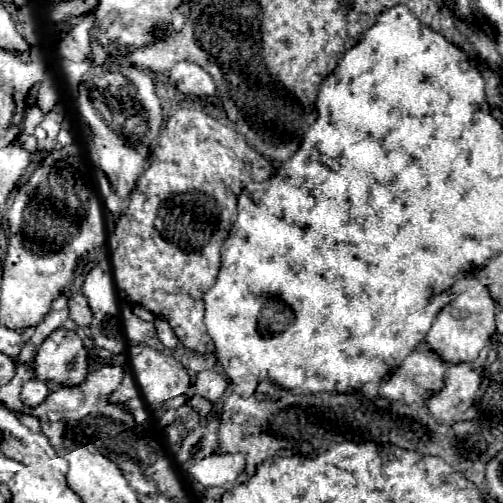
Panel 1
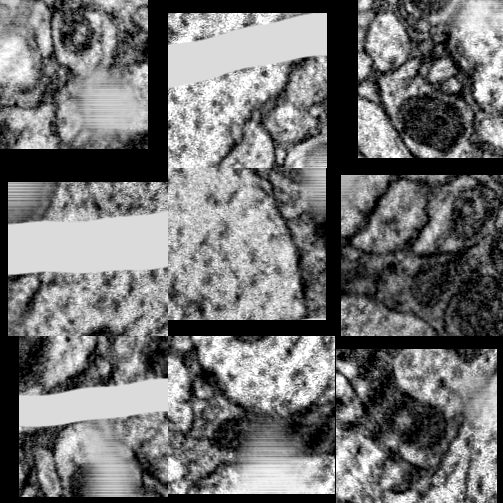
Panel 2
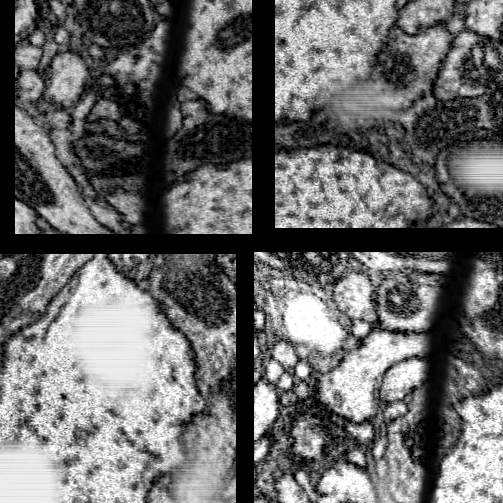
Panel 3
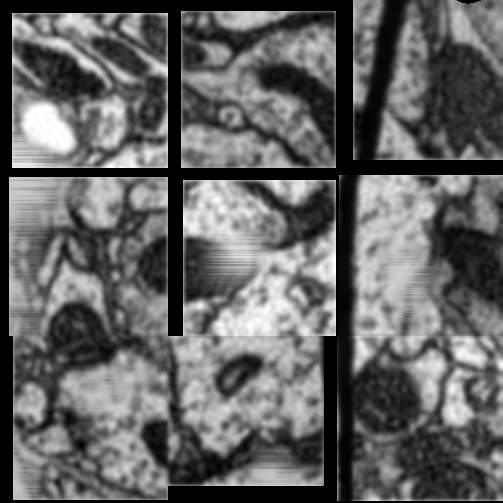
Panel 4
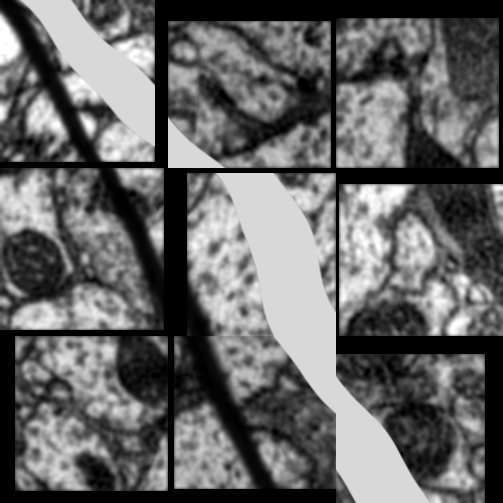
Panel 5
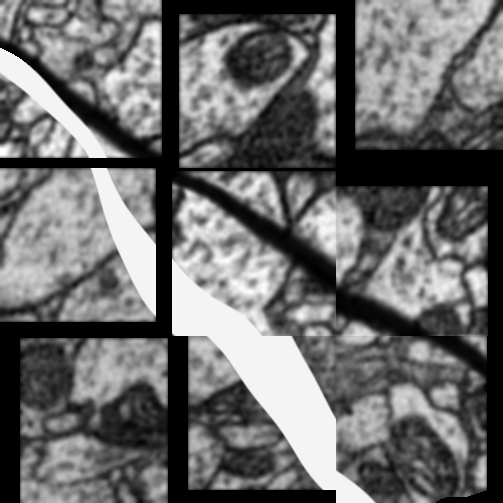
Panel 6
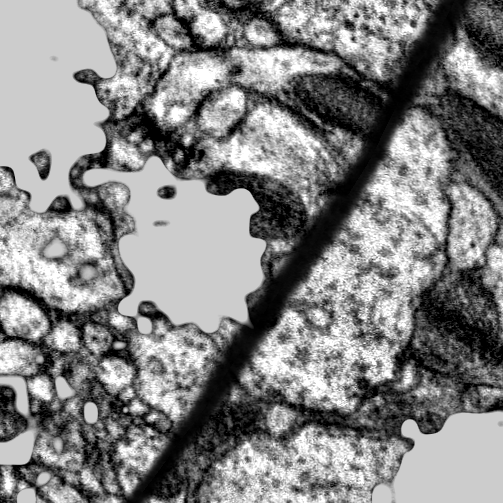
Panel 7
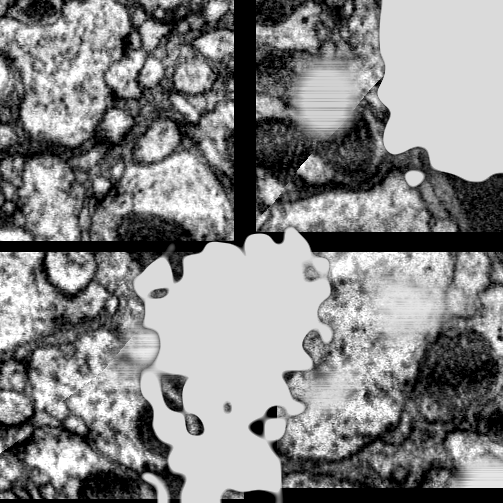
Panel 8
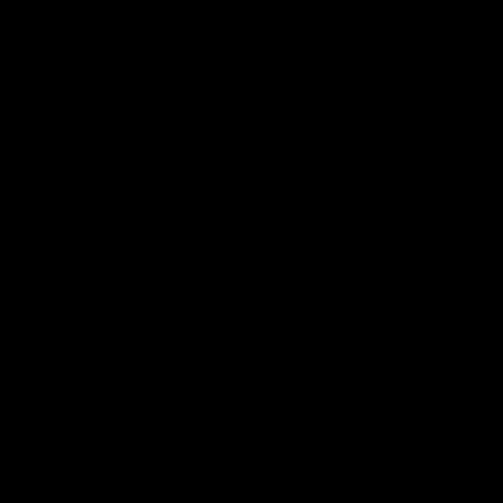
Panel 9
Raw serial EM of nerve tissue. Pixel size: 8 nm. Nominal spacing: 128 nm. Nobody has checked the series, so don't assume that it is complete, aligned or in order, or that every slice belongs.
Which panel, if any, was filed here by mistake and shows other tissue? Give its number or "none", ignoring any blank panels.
6

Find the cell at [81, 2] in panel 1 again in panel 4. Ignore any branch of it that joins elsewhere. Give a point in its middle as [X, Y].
[152, 27]

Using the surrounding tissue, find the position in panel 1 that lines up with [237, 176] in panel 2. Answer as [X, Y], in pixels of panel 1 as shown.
[442, 72]

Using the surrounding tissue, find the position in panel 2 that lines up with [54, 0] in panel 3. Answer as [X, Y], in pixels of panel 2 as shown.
[30, 466]

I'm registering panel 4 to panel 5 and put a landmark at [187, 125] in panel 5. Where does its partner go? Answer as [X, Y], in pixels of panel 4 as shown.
[234, 185]

